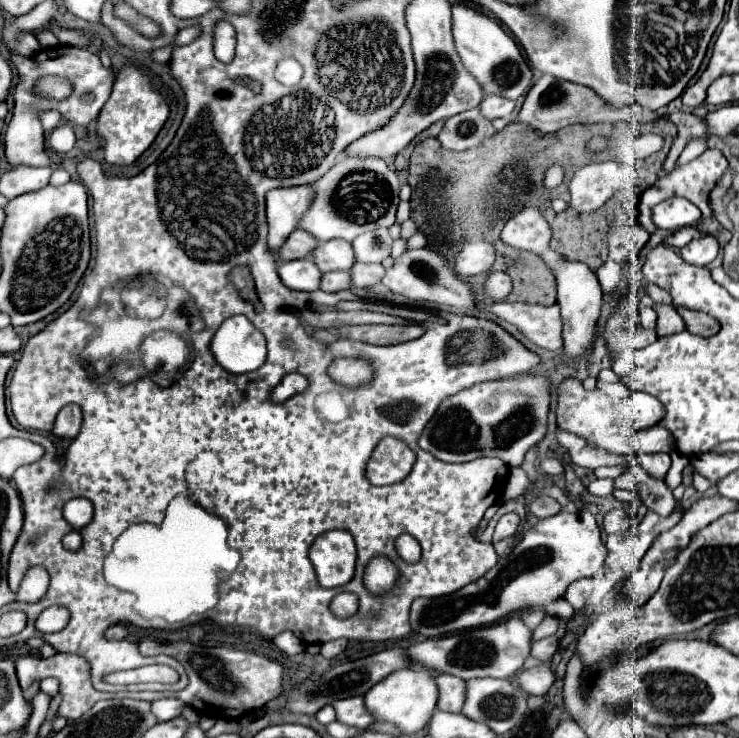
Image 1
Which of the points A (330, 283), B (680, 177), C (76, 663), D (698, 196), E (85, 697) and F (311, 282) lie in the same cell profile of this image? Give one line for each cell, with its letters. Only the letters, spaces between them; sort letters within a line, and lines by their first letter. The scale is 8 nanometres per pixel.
A
B D
C E
F

